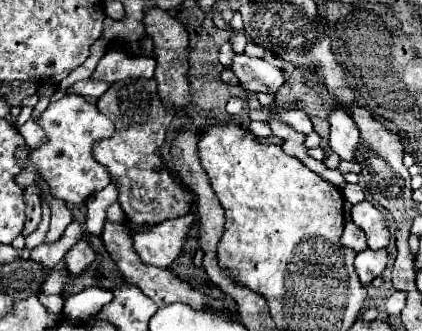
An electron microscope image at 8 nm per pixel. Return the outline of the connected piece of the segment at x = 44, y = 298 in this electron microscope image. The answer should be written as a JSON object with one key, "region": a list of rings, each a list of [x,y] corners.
{"region":[[[42,291],[38,293],[38,299],[42,301],[42,305],[56,315],[62,315],[62,307],[64,307],[64,297],[62,295],[44,295]]]}

